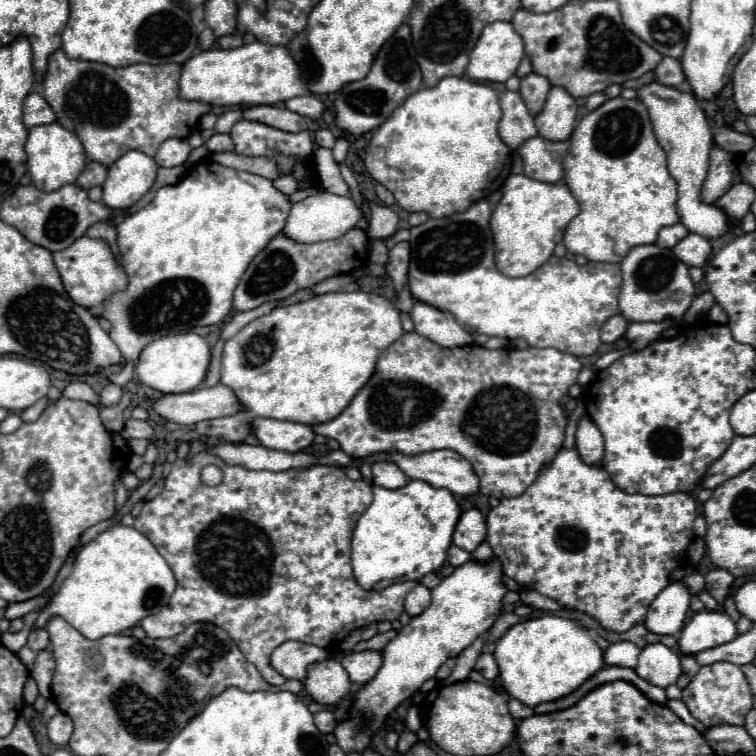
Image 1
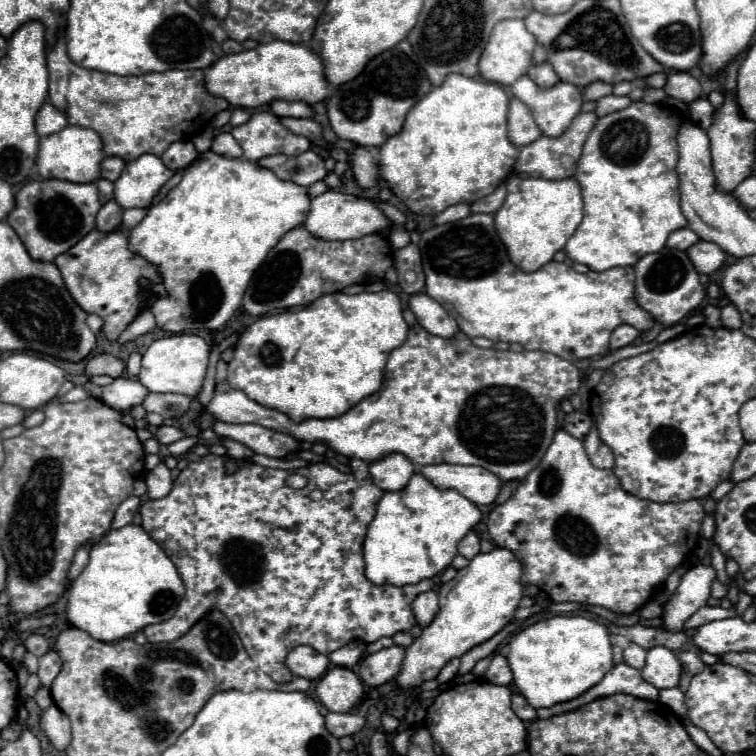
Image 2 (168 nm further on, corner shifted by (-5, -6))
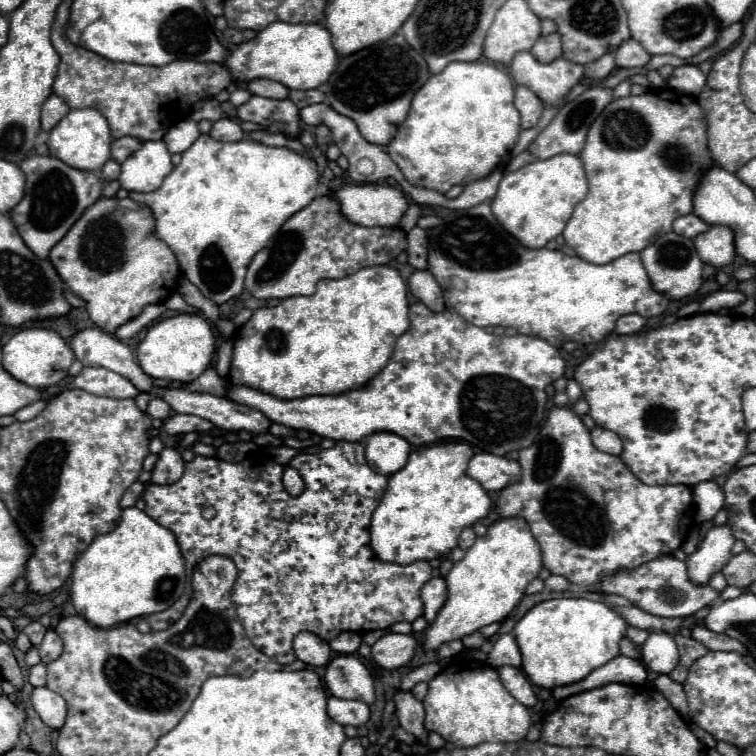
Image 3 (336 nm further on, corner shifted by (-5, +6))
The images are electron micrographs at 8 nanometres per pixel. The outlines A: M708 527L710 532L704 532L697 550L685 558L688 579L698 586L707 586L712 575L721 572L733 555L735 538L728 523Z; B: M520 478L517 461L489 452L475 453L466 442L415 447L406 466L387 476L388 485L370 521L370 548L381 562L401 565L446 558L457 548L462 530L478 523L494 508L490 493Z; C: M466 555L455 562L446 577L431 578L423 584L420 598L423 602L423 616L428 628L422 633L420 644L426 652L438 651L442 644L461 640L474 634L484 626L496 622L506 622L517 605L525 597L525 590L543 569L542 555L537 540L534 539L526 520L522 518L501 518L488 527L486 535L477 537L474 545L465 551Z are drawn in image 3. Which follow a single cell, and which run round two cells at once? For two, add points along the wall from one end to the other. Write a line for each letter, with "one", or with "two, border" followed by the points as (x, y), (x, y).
A: one
B: two, border (474, 452), (467, 461), (464, 472), (469, 477), (472, 477), (489, 494)
C: two, border (445, 577), (446, 598), (430, 624)

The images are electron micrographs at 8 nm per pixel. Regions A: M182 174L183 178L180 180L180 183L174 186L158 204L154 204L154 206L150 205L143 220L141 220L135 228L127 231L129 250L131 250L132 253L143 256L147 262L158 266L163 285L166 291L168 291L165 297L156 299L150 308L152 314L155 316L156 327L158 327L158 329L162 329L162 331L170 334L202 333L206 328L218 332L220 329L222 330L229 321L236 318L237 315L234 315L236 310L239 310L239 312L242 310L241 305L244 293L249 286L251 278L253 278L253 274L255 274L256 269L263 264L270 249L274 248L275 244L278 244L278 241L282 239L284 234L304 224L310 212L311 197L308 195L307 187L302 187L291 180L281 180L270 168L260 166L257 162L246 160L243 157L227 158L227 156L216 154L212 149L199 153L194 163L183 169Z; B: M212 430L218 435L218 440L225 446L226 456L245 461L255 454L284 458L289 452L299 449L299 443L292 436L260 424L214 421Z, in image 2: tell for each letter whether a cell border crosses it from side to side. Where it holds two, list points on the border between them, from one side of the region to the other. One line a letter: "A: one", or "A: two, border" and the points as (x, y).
A: one
B: two, border (220, 440), (224, 437), (235, 439), (247, 445), (255, 452)

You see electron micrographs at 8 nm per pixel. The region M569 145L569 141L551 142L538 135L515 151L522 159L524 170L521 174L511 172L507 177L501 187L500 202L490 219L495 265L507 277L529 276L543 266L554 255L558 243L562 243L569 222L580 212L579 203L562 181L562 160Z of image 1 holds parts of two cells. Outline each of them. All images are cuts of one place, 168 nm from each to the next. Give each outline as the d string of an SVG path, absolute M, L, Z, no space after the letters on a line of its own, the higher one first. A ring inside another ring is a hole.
M539 135L523 142L515 151L522 159L524 176L539 182L556 184L564 178L562 160L567 154L569 141L551 142Z
M511 172L501 191L502 197L495 205L490 219L495 265L507 277L529 276L554 255L558 243L562 243L569 222L579 214L580 206L564 181L548 184L522 173Z

